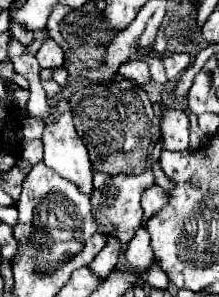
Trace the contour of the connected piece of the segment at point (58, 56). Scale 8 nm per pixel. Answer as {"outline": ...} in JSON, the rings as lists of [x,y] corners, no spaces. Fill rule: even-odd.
{"outline":[[[53,38],[43,40],[43,44],[41,44],[39,52],[35,54],[35,58],[37,58],[41,68],[51,68],[51,70],[63,66],[63,60],[65,60],[61,46]]]}

